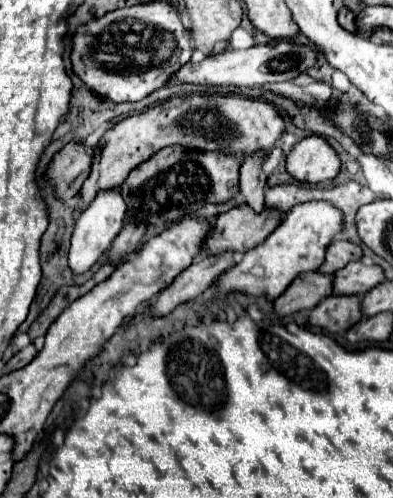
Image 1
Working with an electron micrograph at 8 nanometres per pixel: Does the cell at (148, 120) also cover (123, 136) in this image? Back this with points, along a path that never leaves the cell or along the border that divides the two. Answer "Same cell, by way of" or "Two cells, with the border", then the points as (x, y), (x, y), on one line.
Same cell, by way of (136, 128)

